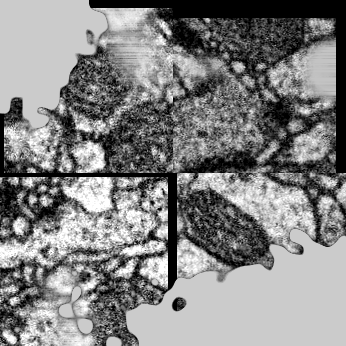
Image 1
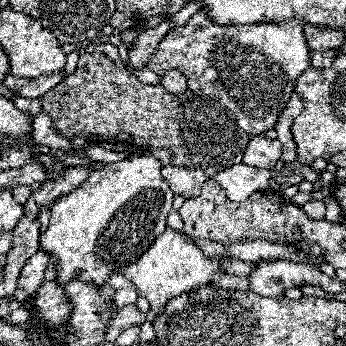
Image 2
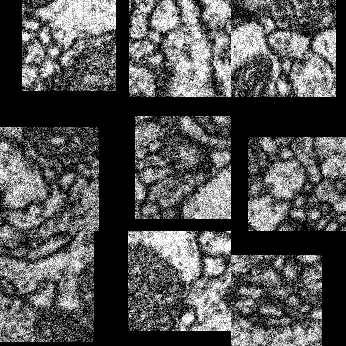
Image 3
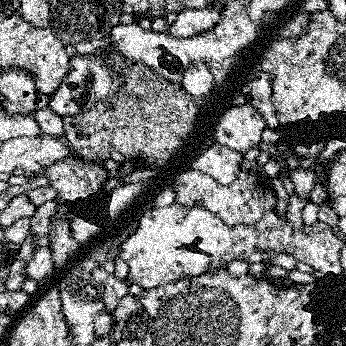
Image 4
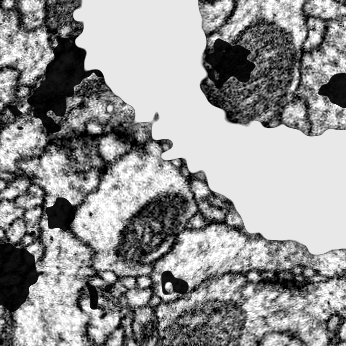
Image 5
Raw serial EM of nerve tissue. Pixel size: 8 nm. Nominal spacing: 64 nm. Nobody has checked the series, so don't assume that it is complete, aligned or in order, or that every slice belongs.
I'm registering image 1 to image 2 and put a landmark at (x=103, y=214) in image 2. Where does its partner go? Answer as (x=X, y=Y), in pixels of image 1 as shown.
(x=252, y=211)

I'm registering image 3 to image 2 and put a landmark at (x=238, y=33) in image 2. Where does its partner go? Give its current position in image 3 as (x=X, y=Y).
(x=139, y=243)

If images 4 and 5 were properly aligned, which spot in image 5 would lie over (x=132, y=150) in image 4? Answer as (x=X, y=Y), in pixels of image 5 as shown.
(x=112, y=124)

